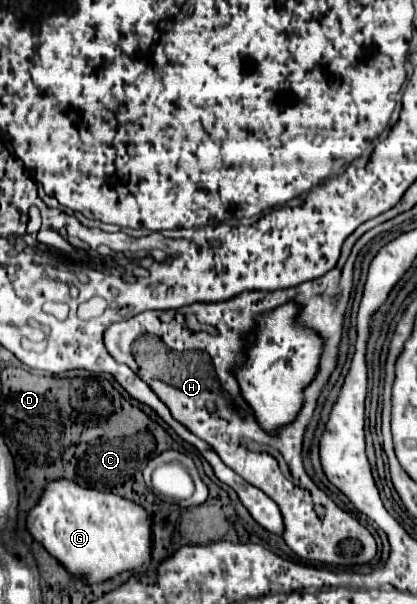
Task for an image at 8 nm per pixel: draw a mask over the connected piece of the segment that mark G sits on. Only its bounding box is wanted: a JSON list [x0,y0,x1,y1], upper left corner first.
[28,479,152,583]

